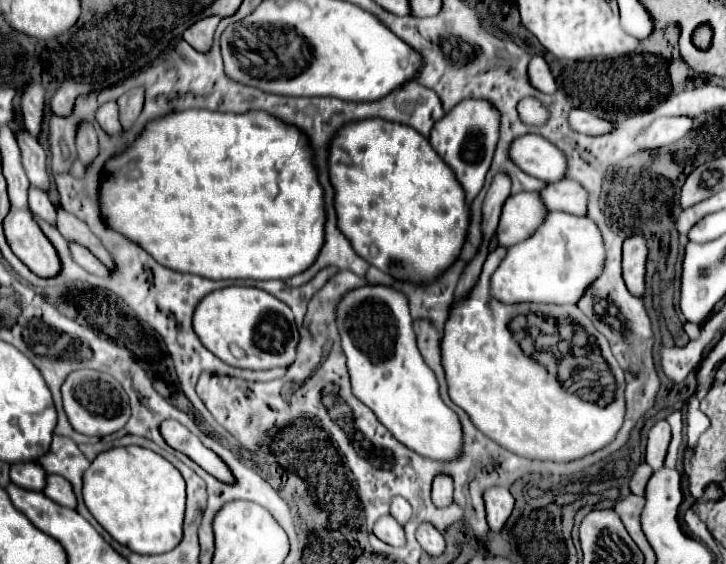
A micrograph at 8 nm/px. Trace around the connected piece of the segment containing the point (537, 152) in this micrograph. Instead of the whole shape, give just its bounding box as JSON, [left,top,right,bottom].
[509,134,565,184]

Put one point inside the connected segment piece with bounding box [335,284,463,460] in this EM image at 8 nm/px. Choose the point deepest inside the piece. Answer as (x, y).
(388, 375)

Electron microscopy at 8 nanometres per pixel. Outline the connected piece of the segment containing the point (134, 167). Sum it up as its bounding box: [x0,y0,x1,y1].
[99,110,323,280]

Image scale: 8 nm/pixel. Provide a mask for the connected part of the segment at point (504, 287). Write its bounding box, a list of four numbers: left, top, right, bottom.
[491,212,605,304]

